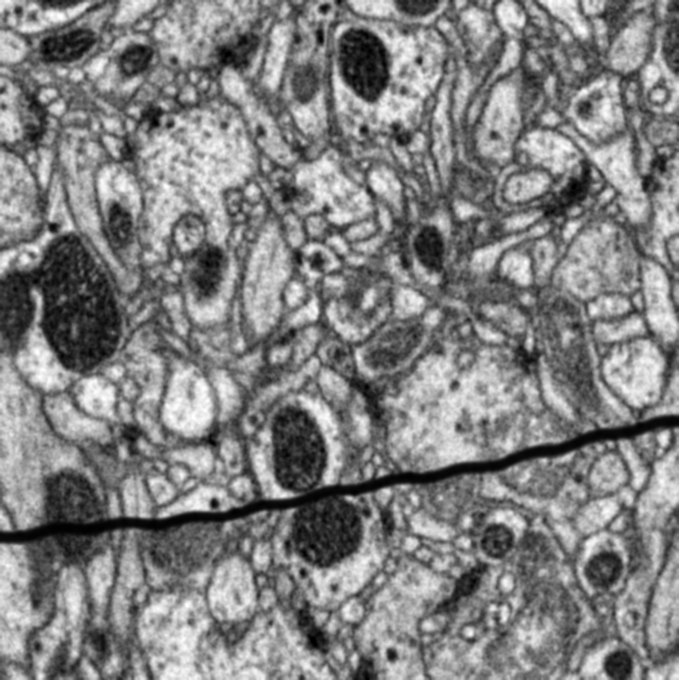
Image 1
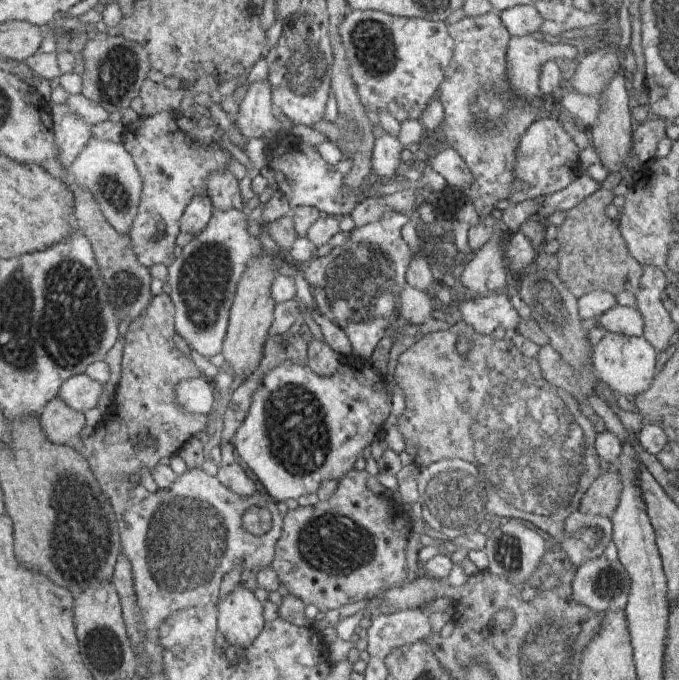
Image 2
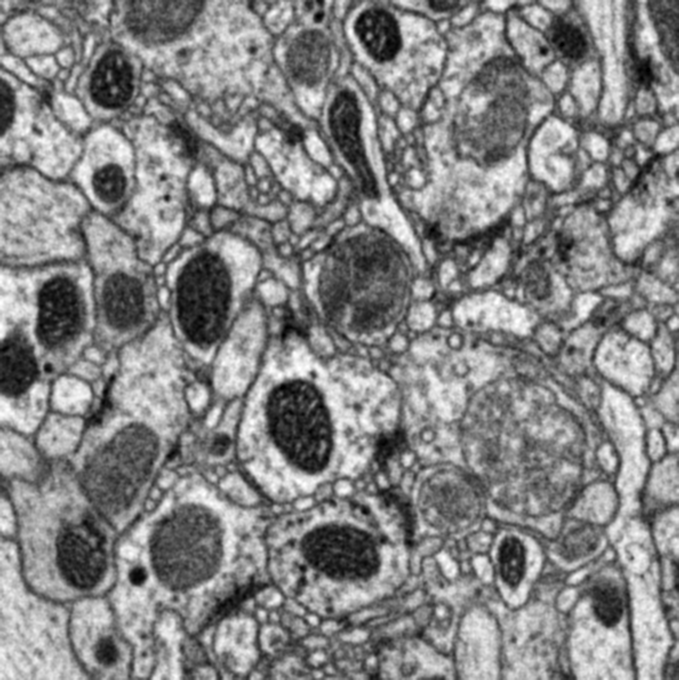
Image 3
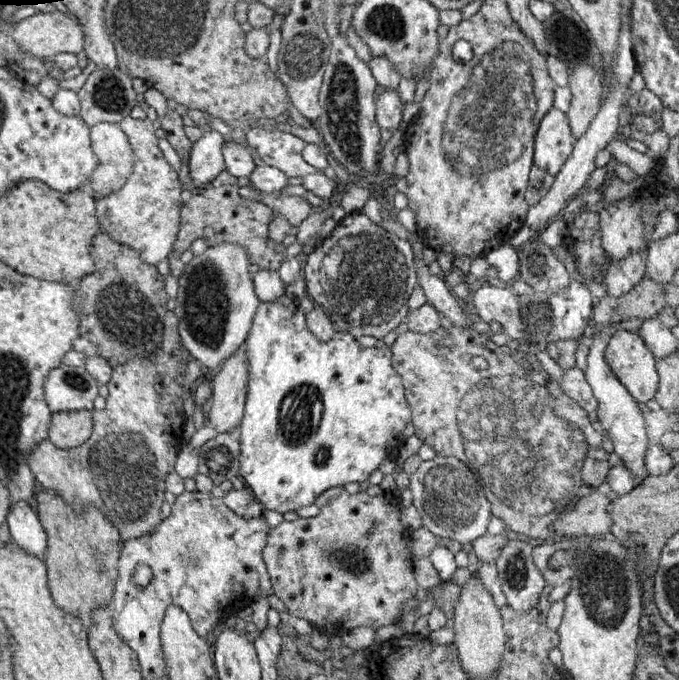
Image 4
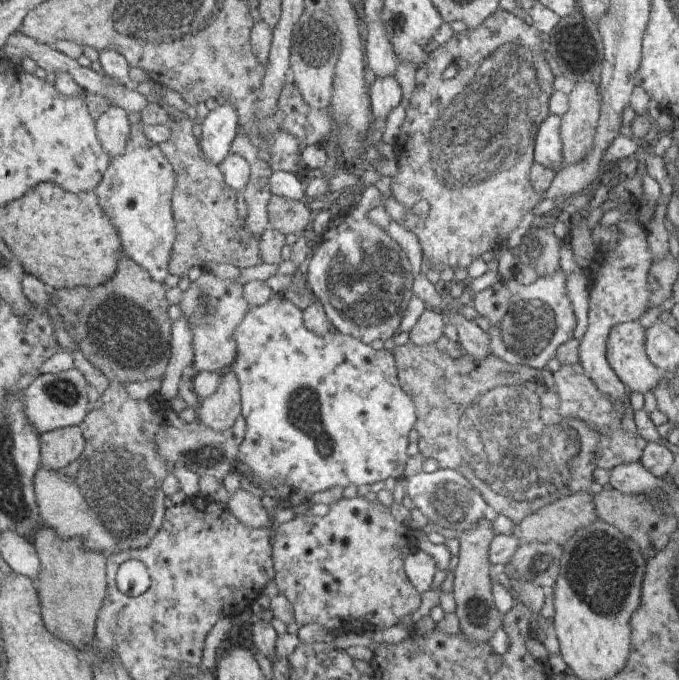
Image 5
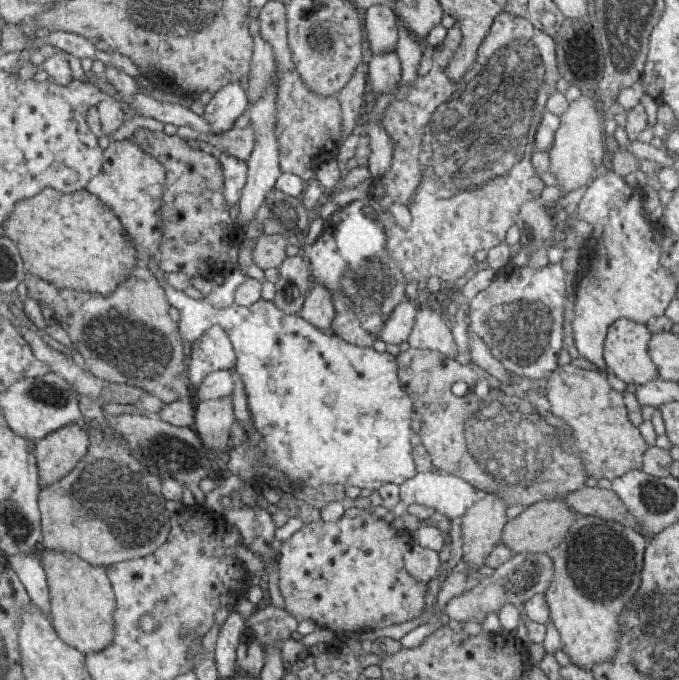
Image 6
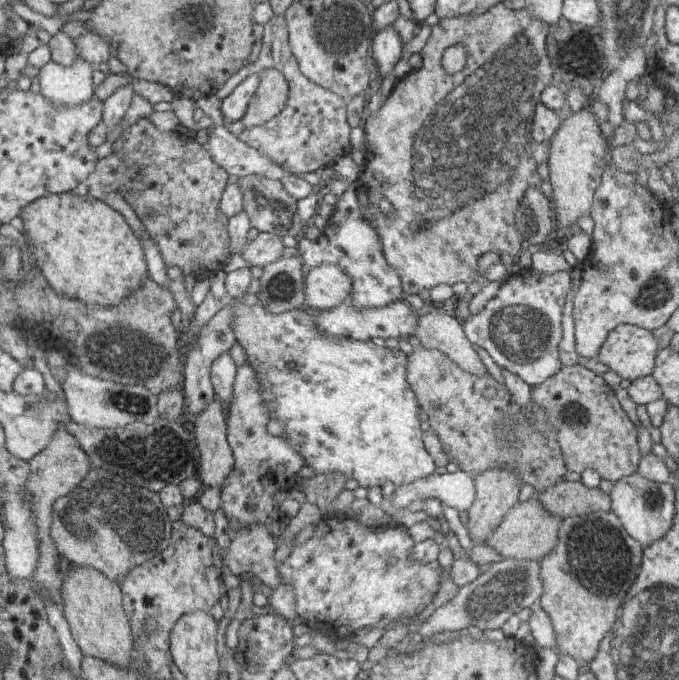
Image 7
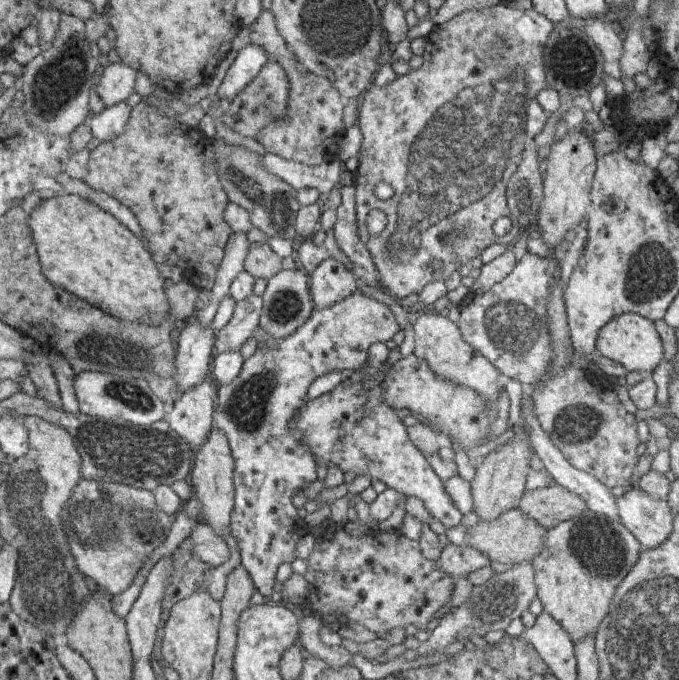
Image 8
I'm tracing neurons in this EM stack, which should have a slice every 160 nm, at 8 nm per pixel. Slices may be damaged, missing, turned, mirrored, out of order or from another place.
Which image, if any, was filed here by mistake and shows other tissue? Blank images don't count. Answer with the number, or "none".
none

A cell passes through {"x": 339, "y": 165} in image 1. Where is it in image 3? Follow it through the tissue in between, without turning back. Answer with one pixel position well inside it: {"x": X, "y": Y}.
{"x": 307, "y": 180}

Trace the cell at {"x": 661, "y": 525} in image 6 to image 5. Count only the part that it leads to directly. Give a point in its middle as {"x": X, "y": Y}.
{"x": 633, "y": 478}

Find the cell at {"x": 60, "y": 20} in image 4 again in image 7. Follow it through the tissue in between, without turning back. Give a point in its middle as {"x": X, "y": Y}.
{"x": 191, "y": 31}

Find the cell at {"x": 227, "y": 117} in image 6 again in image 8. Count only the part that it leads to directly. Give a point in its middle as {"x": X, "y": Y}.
{"x": 249, "y": 61}

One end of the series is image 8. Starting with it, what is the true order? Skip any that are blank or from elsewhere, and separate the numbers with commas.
8, 7, 6, 5, 4, 3, 2, 1

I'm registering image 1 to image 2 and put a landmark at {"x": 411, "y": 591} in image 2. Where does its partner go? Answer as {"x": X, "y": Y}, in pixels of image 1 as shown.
{"x": 402, "y": 590}

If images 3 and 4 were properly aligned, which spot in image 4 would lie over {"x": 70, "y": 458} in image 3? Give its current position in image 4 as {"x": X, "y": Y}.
{"x": 80, "y": 448}

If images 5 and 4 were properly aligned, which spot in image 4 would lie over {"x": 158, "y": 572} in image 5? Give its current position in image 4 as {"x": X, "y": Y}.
{"x": 164, "y": 571}

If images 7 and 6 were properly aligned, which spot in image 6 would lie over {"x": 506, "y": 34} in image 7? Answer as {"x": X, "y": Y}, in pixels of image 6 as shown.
{"x": 511, "y": 38}

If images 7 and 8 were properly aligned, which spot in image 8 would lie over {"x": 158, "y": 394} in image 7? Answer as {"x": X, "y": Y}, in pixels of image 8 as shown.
{"x": 159, "y": 394}

